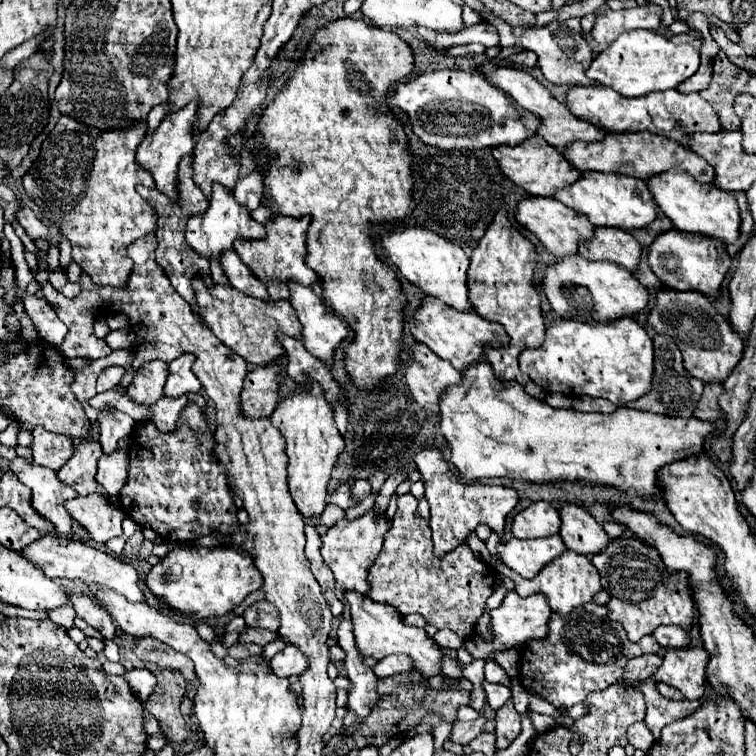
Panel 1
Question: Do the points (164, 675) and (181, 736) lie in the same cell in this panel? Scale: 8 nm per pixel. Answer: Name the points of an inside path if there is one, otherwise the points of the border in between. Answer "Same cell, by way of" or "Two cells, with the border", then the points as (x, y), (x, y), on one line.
Same cell, by way of (167, 705)

